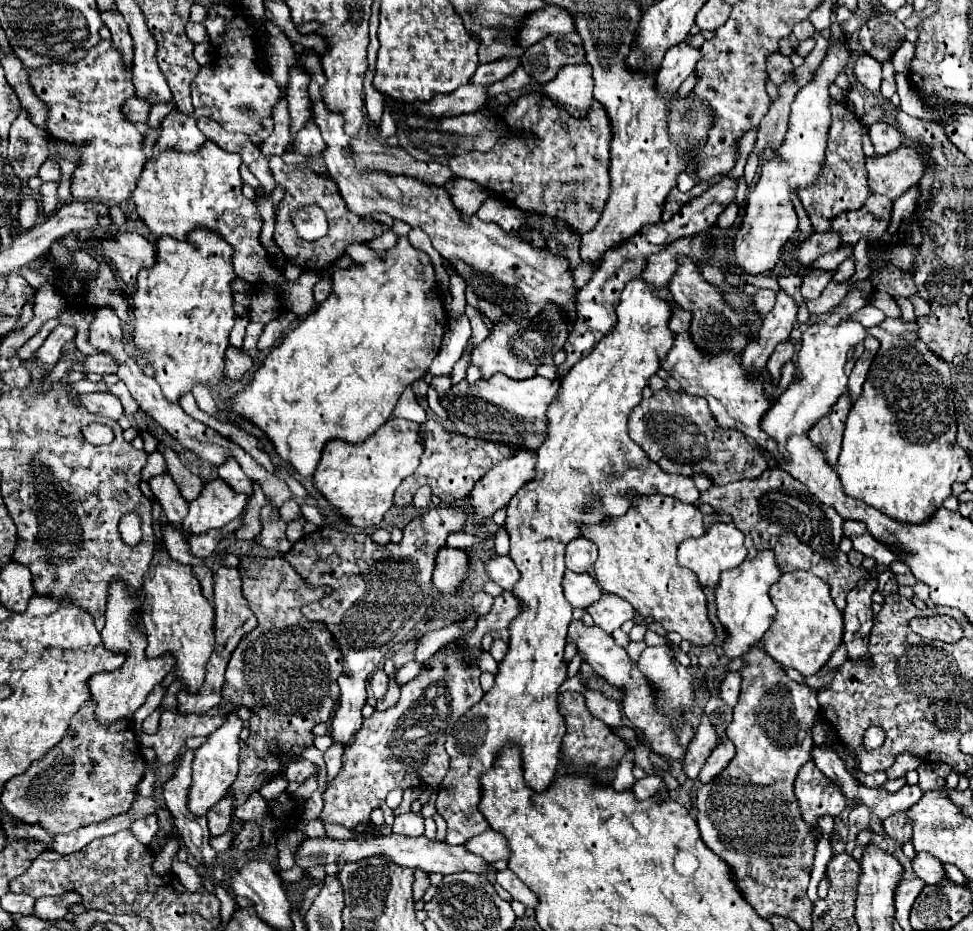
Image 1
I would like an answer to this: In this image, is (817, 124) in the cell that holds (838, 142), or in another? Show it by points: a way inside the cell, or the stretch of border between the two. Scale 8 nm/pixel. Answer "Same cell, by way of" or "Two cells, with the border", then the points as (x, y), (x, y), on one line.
Two cells, with the border (798, 195), (802, 190), (813, 187), (817, 183), (824, 167), (832, 123), (832, 100)

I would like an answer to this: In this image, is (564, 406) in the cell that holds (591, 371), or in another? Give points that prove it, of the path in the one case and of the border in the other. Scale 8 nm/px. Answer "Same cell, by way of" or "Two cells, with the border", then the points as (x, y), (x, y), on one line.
Same cell, by way of (567, 403)

